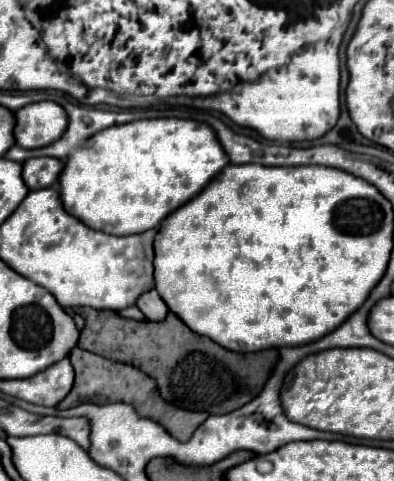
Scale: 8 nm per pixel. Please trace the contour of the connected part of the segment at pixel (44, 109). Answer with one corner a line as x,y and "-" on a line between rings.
56,101
30,103
16,111
16,145
38,149
56,143
68,127
68,113

